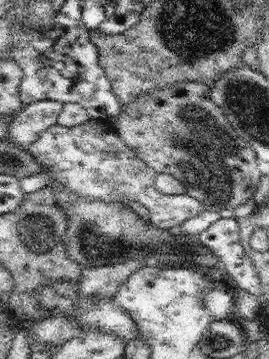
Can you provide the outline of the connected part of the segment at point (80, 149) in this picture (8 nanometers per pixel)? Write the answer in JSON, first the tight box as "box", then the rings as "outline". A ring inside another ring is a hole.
{"box":[24,119,205,229],"outline":[[[89,119],[84,124],[74,127],[52,124],[47,125],[32,144],[24,146],[34,158],[58,182],[69,188],[76,196],[112,202],[117,206],[118,198],[124,195],[130,203],[140,203],[150,210],[150,224],[160,229],[178,227],[184,221],[205,211],[204,205],[189,194],[162,194],[155,187],[154,169],[149,167],[133,150],[130,150],[114,129],[112,123]]]}

